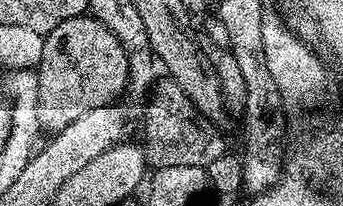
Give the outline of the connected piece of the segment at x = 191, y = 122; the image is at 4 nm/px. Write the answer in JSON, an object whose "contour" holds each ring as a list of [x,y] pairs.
{"contour":[[[171,81],[157,82],[151,92],[152,100],[144,111],[144,158],[152,169],[169,167],[170,165],[194,165],[208,168],[214,157],[226,154],[224,139],[220,136],[221,128],[209,119],[201,117],[198,109],[182,93],[177,83]]]}

